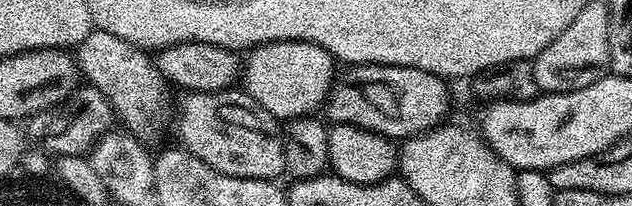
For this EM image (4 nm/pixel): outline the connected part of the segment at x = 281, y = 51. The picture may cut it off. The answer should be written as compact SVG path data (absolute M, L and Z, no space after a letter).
M272 41L248 50L243 61L243 89L256 105L282 122L307 117L316 114L325 104L335 80L333 65L335 58L315 43Z

